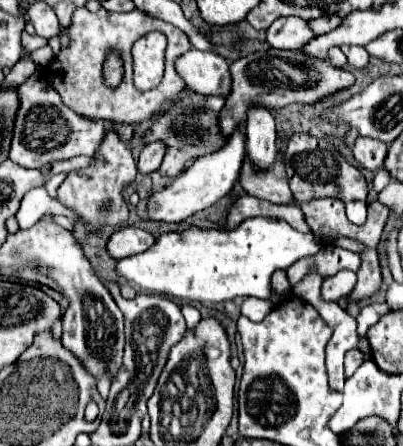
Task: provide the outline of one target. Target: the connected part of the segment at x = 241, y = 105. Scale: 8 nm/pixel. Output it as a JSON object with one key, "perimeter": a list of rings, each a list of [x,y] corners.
{"perimeter":[[[277,48],[241,56],[231,64],[231,78],[233,78],[231,94],[225,98],[225,106],[219,112],[219,128],[223,138],[227,138],[237,124],[245,122],[245,116],[251,106],[277,104],[277,108],[283,108],[291,102],[313,104],[323,96],[343,90],[355,82],[351,72],[331,66],[327,60],[307,58],[299,54],[299,50],[277,50]]]}

